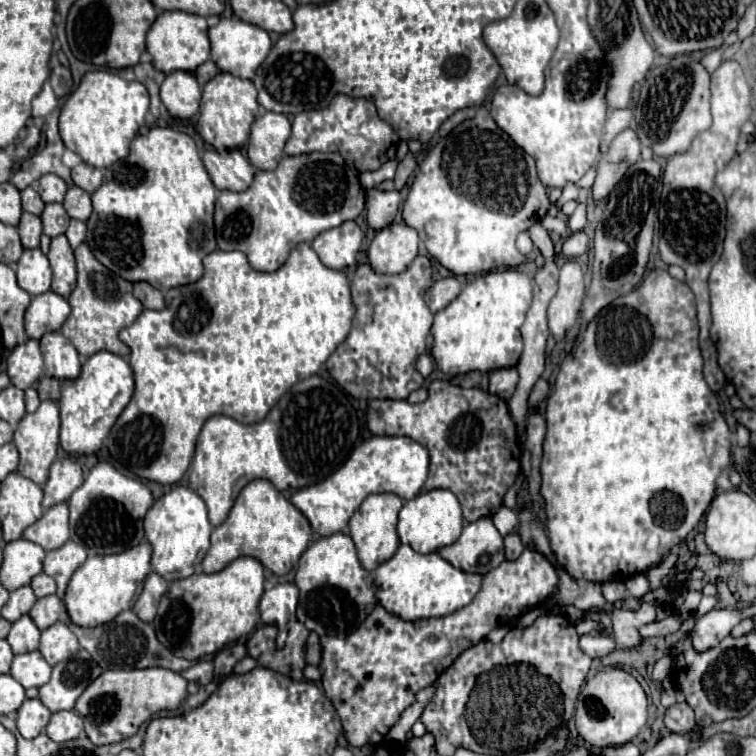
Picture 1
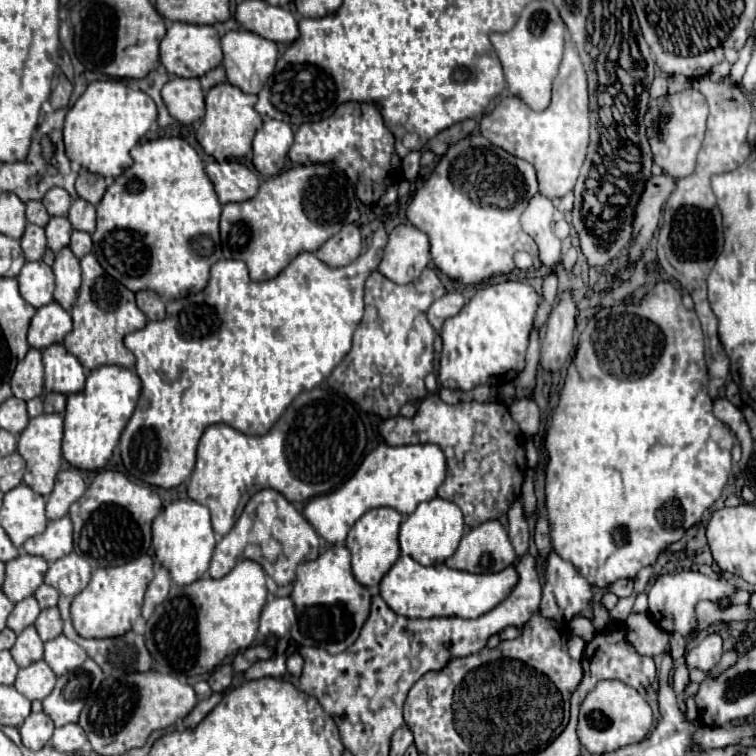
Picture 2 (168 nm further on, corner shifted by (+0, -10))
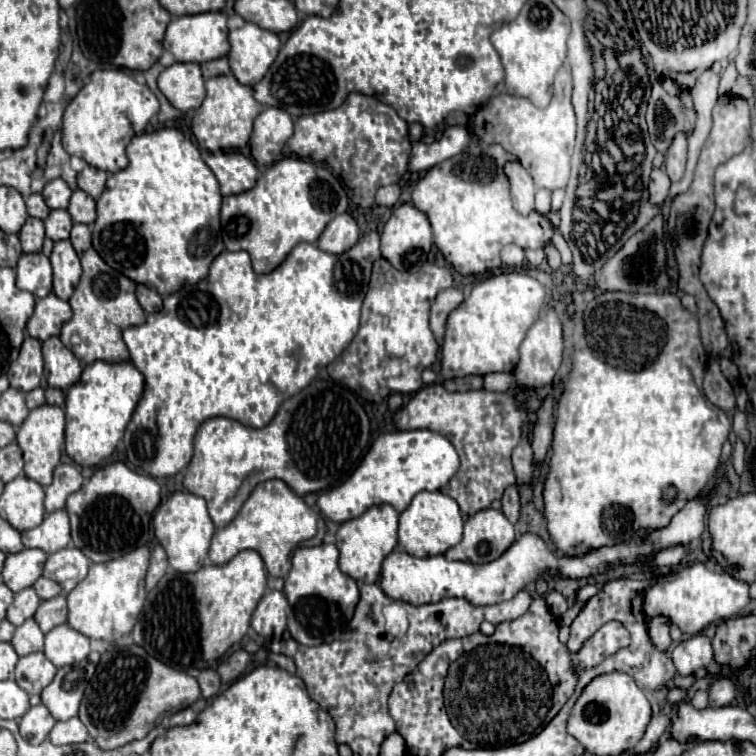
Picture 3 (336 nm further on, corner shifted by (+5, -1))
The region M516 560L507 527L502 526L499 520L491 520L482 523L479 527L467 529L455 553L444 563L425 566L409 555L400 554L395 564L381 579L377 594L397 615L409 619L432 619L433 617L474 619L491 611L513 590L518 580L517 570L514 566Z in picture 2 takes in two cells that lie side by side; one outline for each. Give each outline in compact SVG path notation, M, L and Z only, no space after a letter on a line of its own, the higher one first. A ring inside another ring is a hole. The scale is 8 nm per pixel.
M491 520L467 529L455 553L445 560L445 564L458 571L491 574L500 573L514 565L516 560L507 527L499 520Z
M400 554L395 564L383 576L378 592L383 601L397 613L409 619L432 619L433 617L461 617L474 619L491 611L503 601L517 583L514 565L500 573L475 574L451 569L444 563L421 565L409 555Z

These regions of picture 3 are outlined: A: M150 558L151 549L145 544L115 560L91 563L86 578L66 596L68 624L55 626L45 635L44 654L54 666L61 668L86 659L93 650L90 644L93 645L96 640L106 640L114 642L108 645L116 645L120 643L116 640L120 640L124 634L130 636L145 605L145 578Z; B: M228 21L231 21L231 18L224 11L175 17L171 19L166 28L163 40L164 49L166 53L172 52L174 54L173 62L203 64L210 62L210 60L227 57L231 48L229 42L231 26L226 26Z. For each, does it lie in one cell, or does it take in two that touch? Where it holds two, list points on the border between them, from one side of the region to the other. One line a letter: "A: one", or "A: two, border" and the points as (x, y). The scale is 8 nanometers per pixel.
A: two, border (67, 624), (86, 635), (92, 642)
B: one

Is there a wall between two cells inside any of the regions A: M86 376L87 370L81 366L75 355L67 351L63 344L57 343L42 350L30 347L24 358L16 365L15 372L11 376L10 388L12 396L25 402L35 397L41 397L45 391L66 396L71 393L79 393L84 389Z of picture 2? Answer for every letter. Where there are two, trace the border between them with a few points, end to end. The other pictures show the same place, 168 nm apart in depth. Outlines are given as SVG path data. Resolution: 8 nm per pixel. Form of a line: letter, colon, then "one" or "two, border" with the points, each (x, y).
A: two, border (42, 350), (43, 388), (45, 390)

